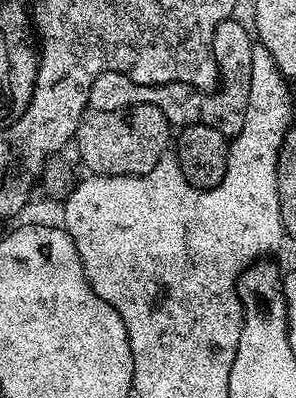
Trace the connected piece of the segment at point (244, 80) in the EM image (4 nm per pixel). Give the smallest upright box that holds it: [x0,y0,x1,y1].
[89,17,255,136]

